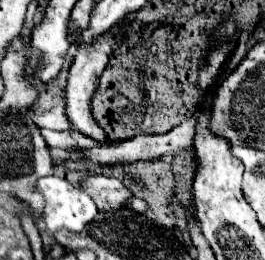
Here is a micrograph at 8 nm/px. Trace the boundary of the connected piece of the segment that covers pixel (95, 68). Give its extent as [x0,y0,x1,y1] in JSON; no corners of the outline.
[64,24,126,144]

